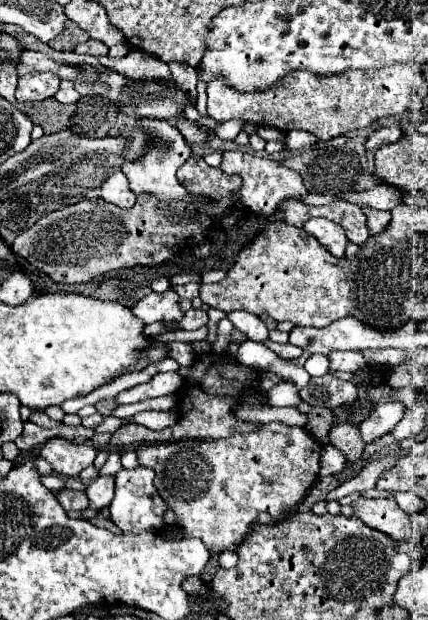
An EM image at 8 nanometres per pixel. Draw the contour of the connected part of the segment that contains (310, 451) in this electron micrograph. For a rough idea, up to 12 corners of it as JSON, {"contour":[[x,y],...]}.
{"contour":[[308,430],[142,444],[184,536],[236,550],[318,476]]}

